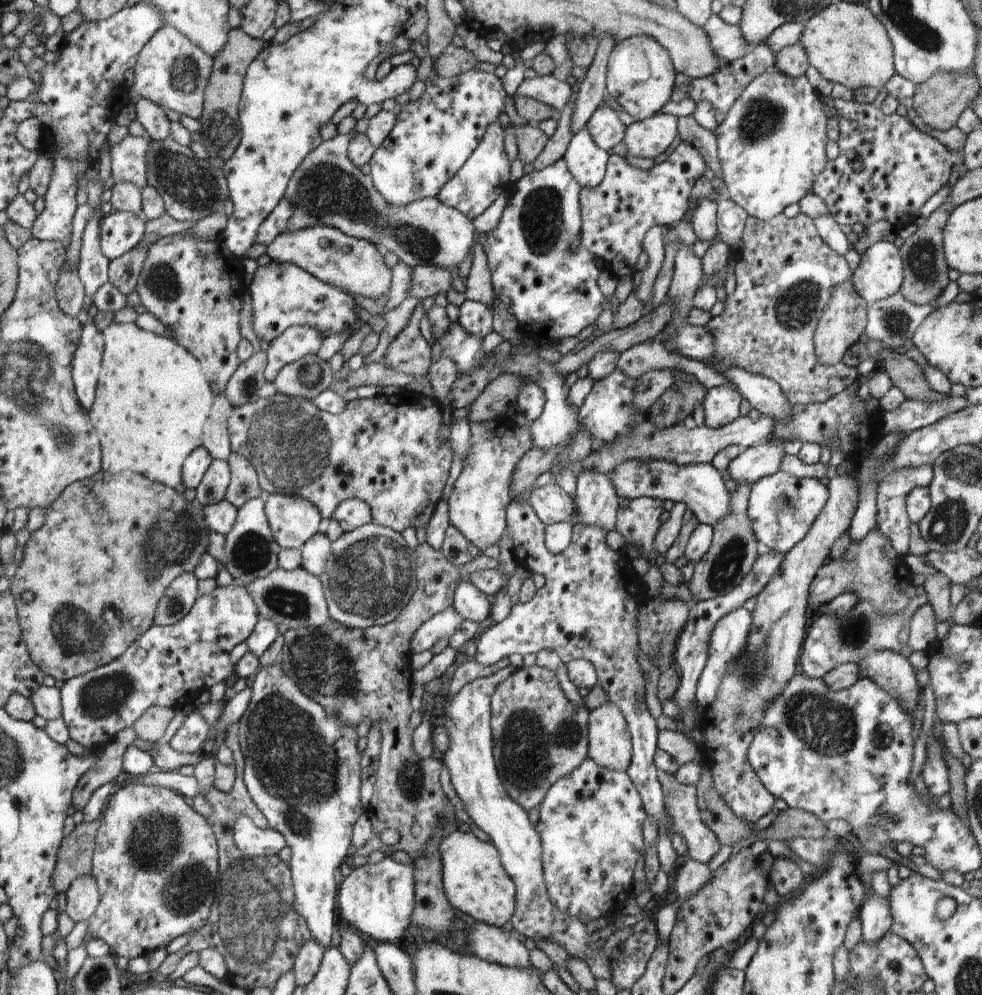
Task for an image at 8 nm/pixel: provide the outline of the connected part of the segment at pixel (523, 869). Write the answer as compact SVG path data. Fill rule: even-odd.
M508 665L489 677L473 680L466 683L453 697L444 702L443 717L438 720L446 727L449 736L449 747L443 752L443 761L450 773L455 791L464 805L466 814L472 818L474 824L483 830L490 838L491 843L499 849L502 866L513 880L516 887L516 908L512 915L512 926L514 930L524 938L550 939L556 944L561 944L570 957L581 958L586 961L590 967L590 972L595 978L614 979L614 970L612 970L612 956L604 956L602 953L602 944L593 943L588 946L589 934L586 933L586 924L579 918L572 917L568 912L560 912L558 908L550 902L547 895L546 885L543 879L542 849L540 844L540 835L534 825L528 818L528 810L514 802L508 793L504 790L494 762L492 727L491 719L491 696L496 686L504 682L516 668Z

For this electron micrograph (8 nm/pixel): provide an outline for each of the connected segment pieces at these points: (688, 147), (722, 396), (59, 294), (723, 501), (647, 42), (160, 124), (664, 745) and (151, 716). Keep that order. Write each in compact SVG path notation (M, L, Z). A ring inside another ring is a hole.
M680 142L670 154L668 160L654 165L648 170L632 168L624 158L614 154L610 156L605 179L596 188L584 187L582 192L583 227L581 228L581 246L594 257L602 258L610 272L617 278L618 268L634 270L636 258L642 252L642 238L651 226L670 226L683 220L690 212L691 190L696 180L706 172L702 155L689 143Z
M730 385L717 386L707 390L708 400L704 400L705 425L718 428L740 417L739 408L743 397Z
M70 265L61 268L55 284L56 300L62 312L76 317L82 308L85 290L79 272Z
M627 460L617 464L610 473L614 488L616 488L617 496L620 499L635 499L638 497L652 497L653 499L672 500L672 502L682 501L687 508L693 512L693 516L710 526L714 526L718 521L722 520L730 510L731 493L726 489L726 484L722 479L720 472L712 466L712 463L696 463L693 465L675 465L667 460L651 460L651 461L633 461Z
M636 35L614 45L605 78L606 94L618 102L635 122L640 122L658 114L670 100L675 75L669 52L655 38Z
M138 98L135 100L136 118L146 132L155 141L164 140L170 134L171 121L166 116L165 109L159 107L154 101Z
M681 730L659 731L657 740L658 750L667 752L679 766L704 758L700 746L696 742L690 742L689 738Z
M156 705L144 711L142 718L138 720L133 729L137 734L137 738L152 744L162 738L166 727L174 717L175 710L173 708Z

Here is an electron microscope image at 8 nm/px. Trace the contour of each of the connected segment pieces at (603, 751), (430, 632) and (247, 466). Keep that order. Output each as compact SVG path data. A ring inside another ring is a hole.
M609 700L589 711L588 724L591 728L588 757L604 768L626 771L633 758L634 744L619 706Z
M454 607L435 614L430 620L424 622L420 628L417 628L410 638L409 647L412 654L430 650L432 645L442 636L449 638L459 629L462 621Z
M231 452L228 464L231 469L231 482L224 499L234 508L239 509L252 499L265 496L259 484L258 470L247 457Z

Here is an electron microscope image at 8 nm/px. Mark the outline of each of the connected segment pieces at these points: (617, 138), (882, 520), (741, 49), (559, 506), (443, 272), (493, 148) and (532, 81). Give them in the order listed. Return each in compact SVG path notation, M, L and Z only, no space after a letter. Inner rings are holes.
M606 104L600 105L587 122L592 138L601 149L610 150L624 140L626 126L622 124L621 115Z
M933 466L908 467L893 471L877 486L877 527L878 530L890 541L894 550L905 557L909 552L909 528L911 520L907 515L906 497L916 487L927 487L933 477Z
M712 14L703 28L710 37L715 55L724 64L742 58L754 47L754 44L746 42L739 26L726 24L719 15Z
M554 481L540 488L532 487L529 500L528 503L546 526L567 522L568 516L576 513L574 498Z
M418 265L413 268L409 296L418 298L419 301L428 296L446 294L450 290L464 292L466 284L460 280L456 268L447 269L438 265Z
M498 121L490 123L478 146L466 160L466 164L463 164L462 168L442 186L437 200L458 209L464 213L464 216L474 220L504 193L504 186L509 182L511 164L512 162L507 160L504 152L503 128Z
M551 75L524 79L515 92L518 96L530 97L551 106L556 115L570 102L572 93L573 88L568 83Z

